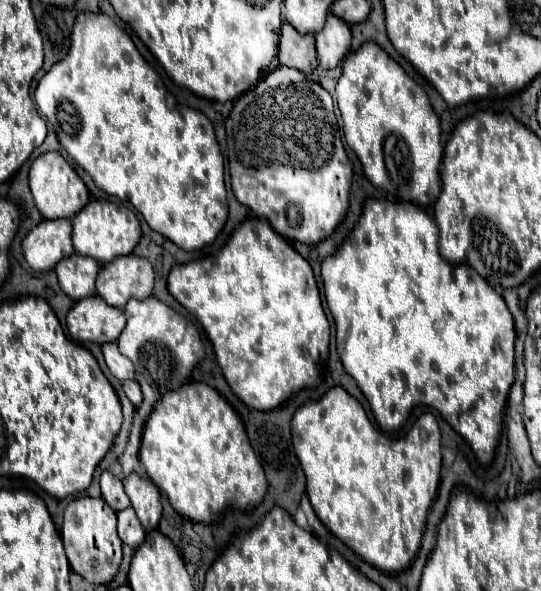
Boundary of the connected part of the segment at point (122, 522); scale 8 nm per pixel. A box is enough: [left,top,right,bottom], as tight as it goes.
[117,507,145,547]

